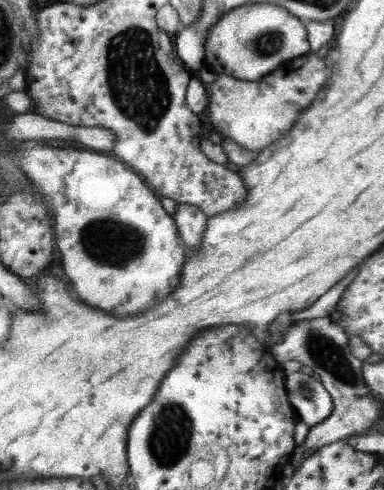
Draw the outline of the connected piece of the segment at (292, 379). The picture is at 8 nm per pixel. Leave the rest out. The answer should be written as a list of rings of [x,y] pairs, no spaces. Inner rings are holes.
[[[302,371],[285,375],[288,402],[301,422],[309,427],[326,419],[334,404],[324,385]]]

